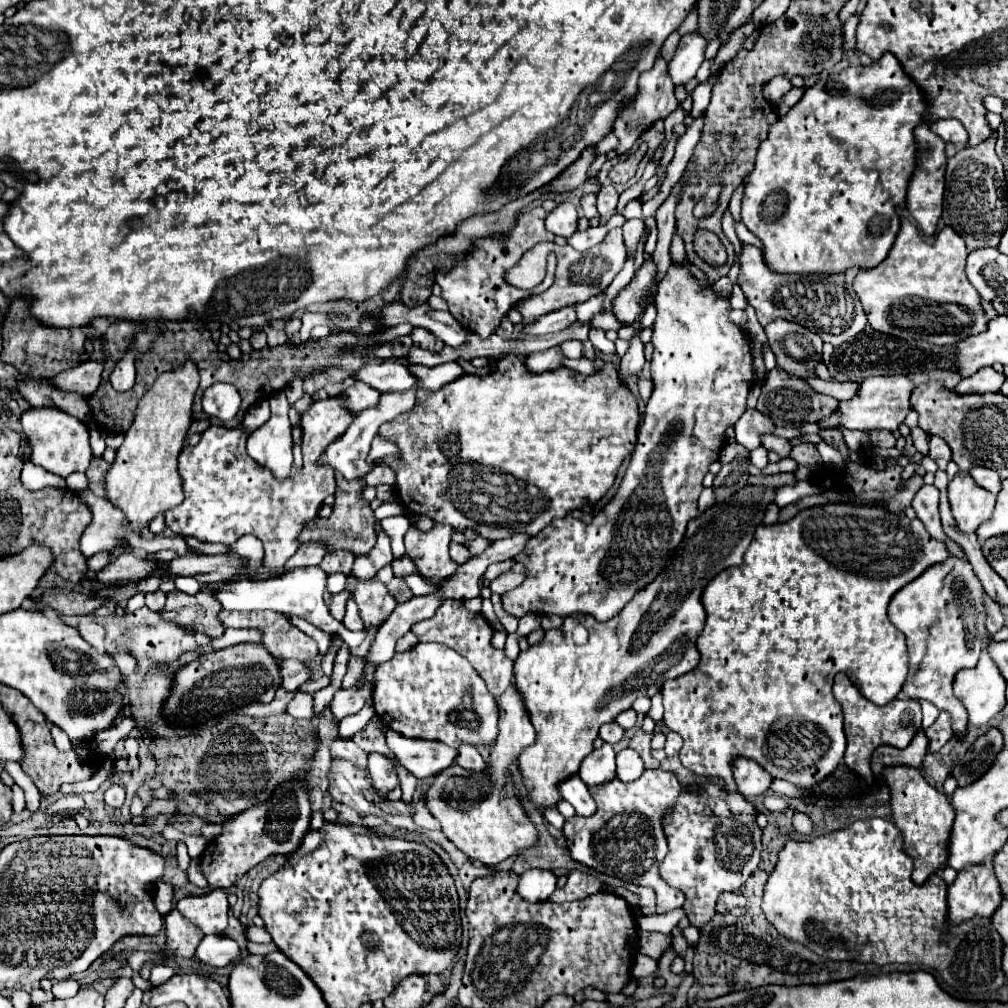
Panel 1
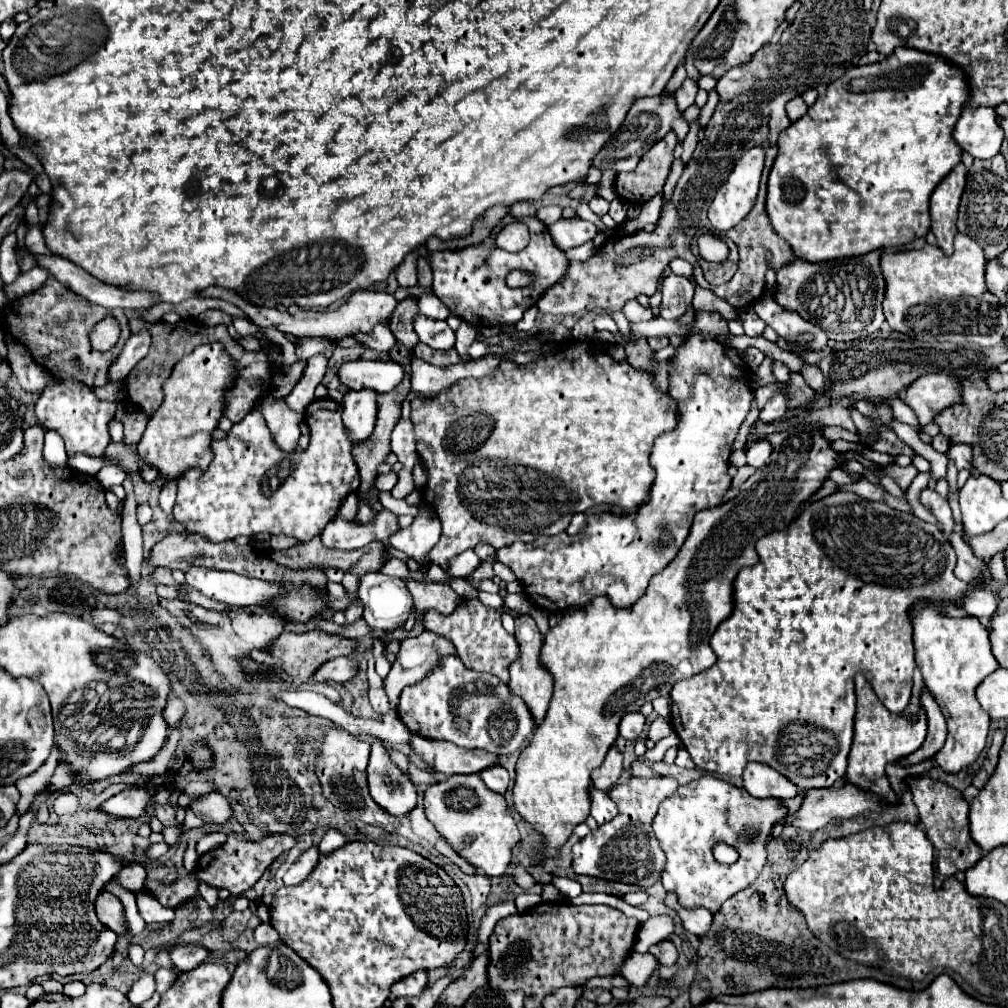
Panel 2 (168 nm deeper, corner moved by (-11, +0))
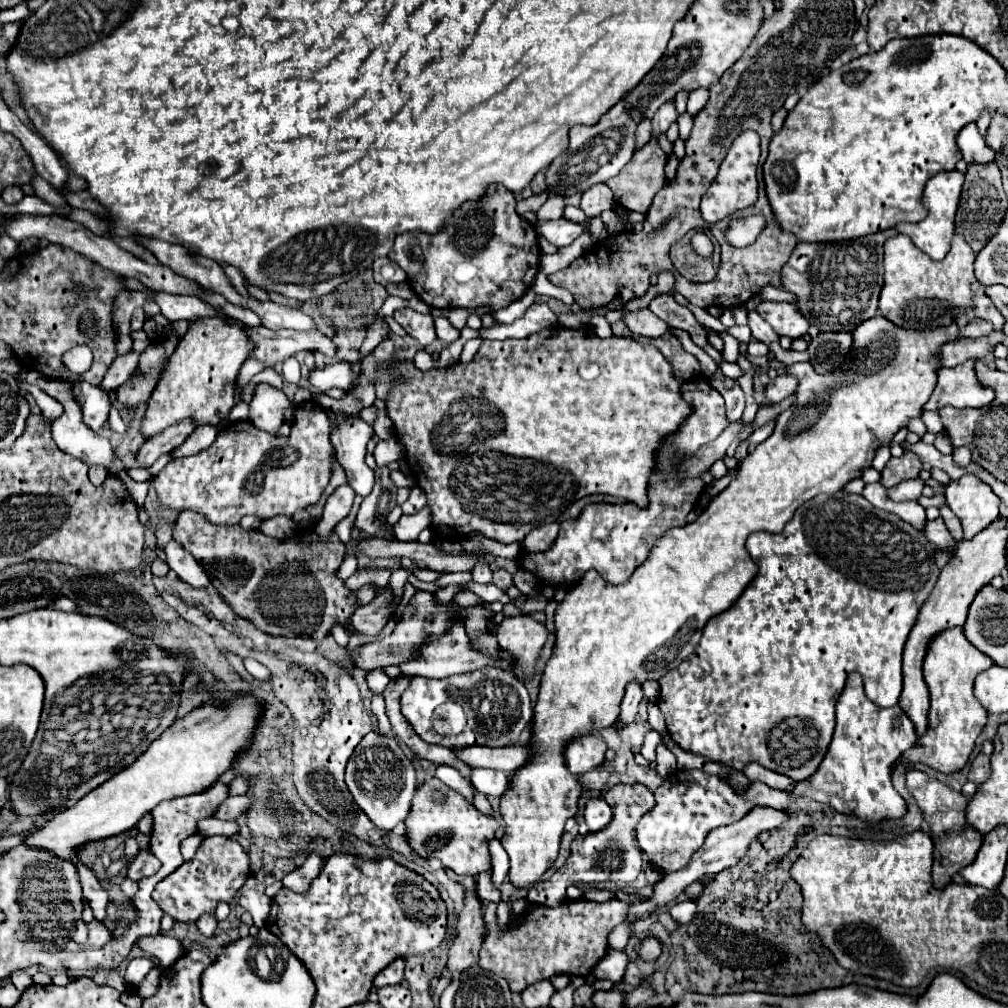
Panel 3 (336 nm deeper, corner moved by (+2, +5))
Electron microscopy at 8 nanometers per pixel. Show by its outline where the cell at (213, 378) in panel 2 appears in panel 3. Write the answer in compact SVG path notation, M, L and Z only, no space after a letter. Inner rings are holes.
M222 317L196 319L168 359L168 365L164 367L152 391L146 415L140 425L142 437L152 439L164 429L182 423L184 419L190 419L196 427L220 425L226 421L230 409L236 403L234 383L238 369L246 361L250 349L248 337L238 325L226 323Z

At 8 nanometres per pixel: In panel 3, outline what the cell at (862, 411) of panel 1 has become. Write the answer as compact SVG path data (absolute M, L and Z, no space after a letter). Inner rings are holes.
M974 359L956 365L938 369L938 383L924 405L924 411L938 411L940 407L952 405L958 409L966 407L986 407L994 399L994 391L978 383L974 375Z

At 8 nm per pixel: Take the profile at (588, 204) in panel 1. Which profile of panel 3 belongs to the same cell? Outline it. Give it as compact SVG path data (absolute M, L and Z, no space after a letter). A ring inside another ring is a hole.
M598 183L590 189L586 189L582 193L582 201L580 201L580 209L588 215L588 217L594 217L594 215L600 215L602 211L606 209L614 209L616 203L614 203L614 193L610 191L610 187L606 187L604 183Z

